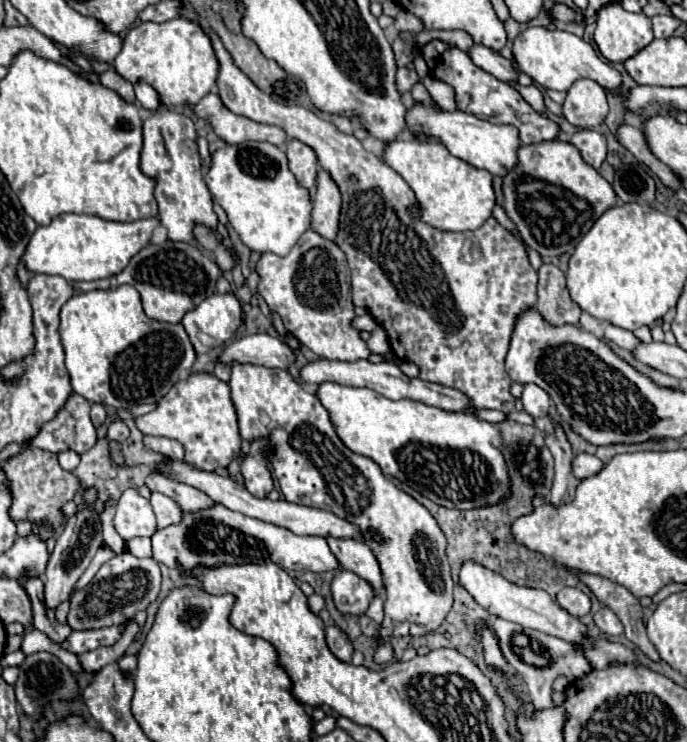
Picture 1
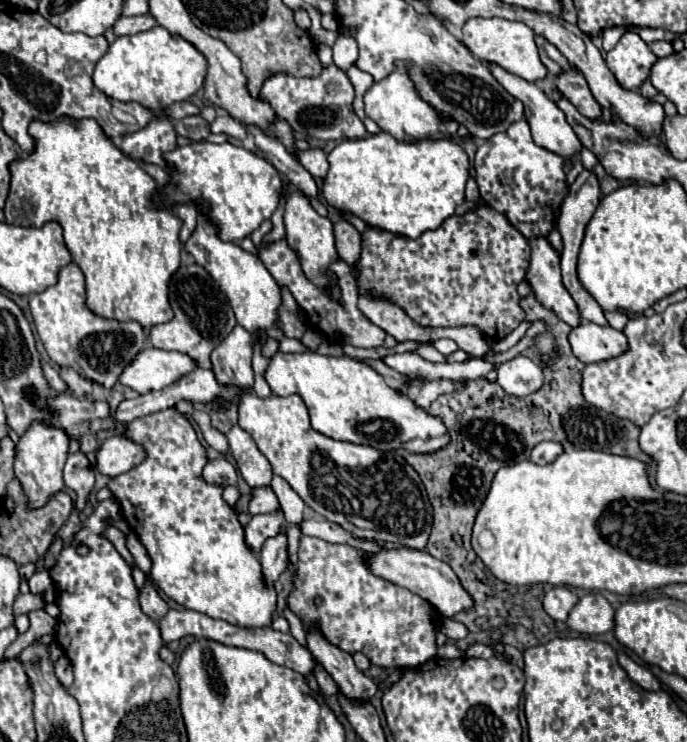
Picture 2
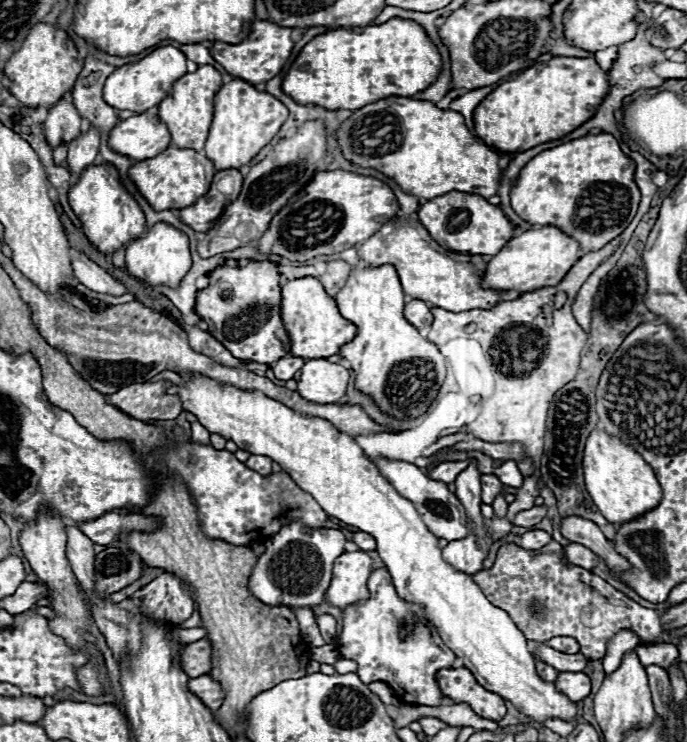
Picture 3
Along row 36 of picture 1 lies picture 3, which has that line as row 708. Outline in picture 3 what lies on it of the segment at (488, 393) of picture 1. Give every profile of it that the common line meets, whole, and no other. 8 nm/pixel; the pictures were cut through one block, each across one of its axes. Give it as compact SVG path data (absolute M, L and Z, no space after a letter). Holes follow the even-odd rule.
M204 674L198 678L190 678L188 688L212 710L216 712L224 702L224 688L220 682L216 682L212 676Z

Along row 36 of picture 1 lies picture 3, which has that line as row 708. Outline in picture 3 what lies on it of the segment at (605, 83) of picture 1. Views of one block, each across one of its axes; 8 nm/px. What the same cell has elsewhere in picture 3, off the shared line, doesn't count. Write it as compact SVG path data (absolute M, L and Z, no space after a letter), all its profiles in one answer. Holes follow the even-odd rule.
M182 378L186 388L172 386L170 394L180 394L184 410L190 410L202 426L222 434L226 440L234 440L238 448L244 448L250 454L272 458L302 490L316 498L328 516L376 538L378 554L392 574L398 596L406 602L424 606L426 618L438 630L444 644L462 658L464 666L486 690L510 700L522 714L540 726L550 718L578 722L578 702L562 694L554 682L538 676L526 638L512 618L502 608L490 604L468 574L454 570L442 560L438 538L426 530L414 504L402 498L380 476L378 468L350 436L342 434L322 418L300 416L264 394L220 386L210 378Z

